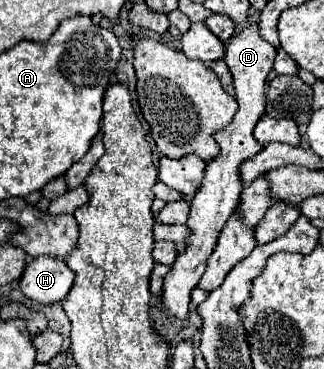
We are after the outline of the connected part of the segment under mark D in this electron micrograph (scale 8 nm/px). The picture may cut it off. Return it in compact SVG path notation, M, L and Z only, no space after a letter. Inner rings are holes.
M250 23L242 33L238 33L236 37L232 37L226 43L224 61L234 79L234 91L236 91L234 99L238 101L238 111L236 111L232 123L214 135L216 143L220 145L220 153L218 153L218 157L208 161L202 185L200 185L198 193L194 195L194 199L190 201L190 217L186 221L190 235L186 237L184 249L176 255L176 259L164 279L162 307L166 309L168 315L172 315L176 319L188 319L190 293L198 285L198 281L206 269L206 259L212 255L224 223L236 211L236 197L240 197L240 189L242 189L240 165L244 161L252 159L262 149L262 145L254 139L254 127L260 121L260 117L264 115L266 77L272 69L274 57L276 57L276 49L270 43L266 43L264 39L260 39L256 23Z

